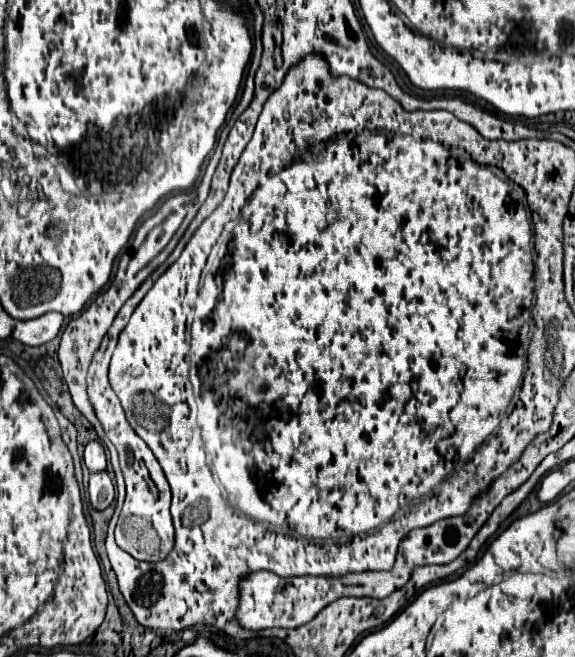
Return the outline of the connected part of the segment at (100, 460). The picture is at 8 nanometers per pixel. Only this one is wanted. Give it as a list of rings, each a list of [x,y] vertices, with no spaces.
[[[90,441],[84,449],[84,463],[86,467],[94,473],[100,469],[106,469],[106,455],[104,455],[104,447],[100,441]]]

